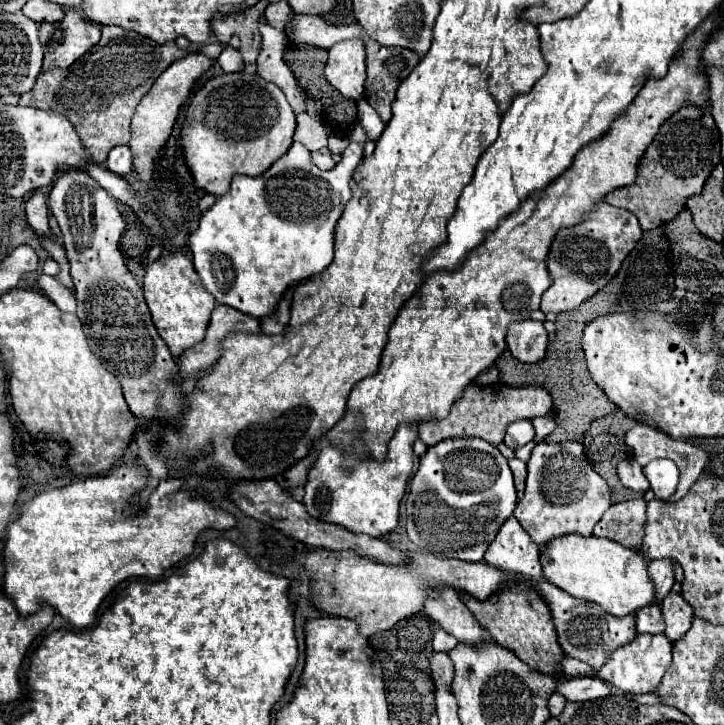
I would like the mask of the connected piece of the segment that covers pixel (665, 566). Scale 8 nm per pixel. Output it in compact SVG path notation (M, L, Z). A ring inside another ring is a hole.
M659 559L649 561L649 575L657 589L657 599L661 601L673 587L673 571L675 571L675 559Z

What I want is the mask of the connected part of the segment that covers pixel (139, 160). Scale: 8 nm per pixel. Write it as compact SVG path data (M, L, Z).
M195 53L195 55L187 55L179 61L175 61L171 67L165 69L165 73L161 73L161 77L155 81L155 85L151 87L151 91L141 99L135 115L133 115L133 123L131 123L131 141L129 147L133 151L133 169L139 173L139 177L153 187L153 177L155 173L155 155L159 153L159 149L165 145L167 137L171 135L171 129L175 125L179 107L185 103L193 83L197 77L201 77L203 71L207 71L213 65L213 59Z

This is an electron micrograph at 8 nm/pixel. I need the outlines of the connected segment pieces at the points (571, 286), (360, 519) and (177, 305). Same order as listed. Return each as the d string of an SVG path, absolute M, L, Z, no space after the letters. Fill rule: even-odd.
M599 201L593 211L585 213L579 225L561 229L555 235L547 257L547 271L553 283L541 297L541 311L555 315L565 313L593 297L617 273L623 259L633 251L639 239L641 227L635 215L627 209L611 207L609 203Z
M401 423L389 441L389 451L385 461L373 461L373 457L363 455L363 429L353 431L353 451L357 461L351 469L345 469L347 449L343 445L323 445L319 455L309 469L305 483L303 505L307 513L315 519L343 525L353 533L365 533L369 537L383 537L393 531L399 523L399 503L405 495L407 481L413 471L413 443L417 439L417 423Z
M171 251L153 261L143 277L143 293L153 323L175 359L185 349L203 341L211 311L215 309L215 299L205 291L205 287L201 287L199 275L195 273L193 263L187 255L183 255L181 251Z

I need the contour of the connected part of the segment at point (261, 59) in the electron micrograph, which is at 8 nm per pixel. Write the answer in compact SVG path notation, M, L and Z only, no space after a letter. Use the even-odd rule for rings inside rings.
M263 21L259 23L259 31L261 51L257 57L257 73L284 92L295 113L305 112L305 93L283 58L287 47L285 33Z

